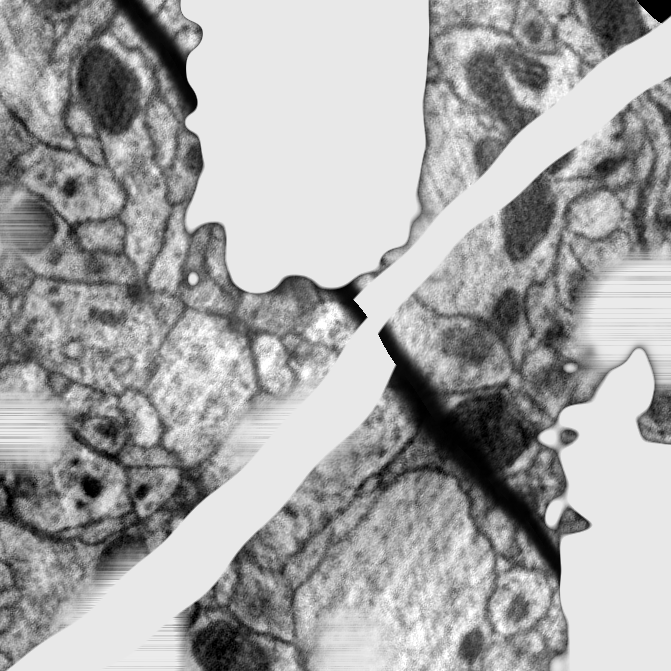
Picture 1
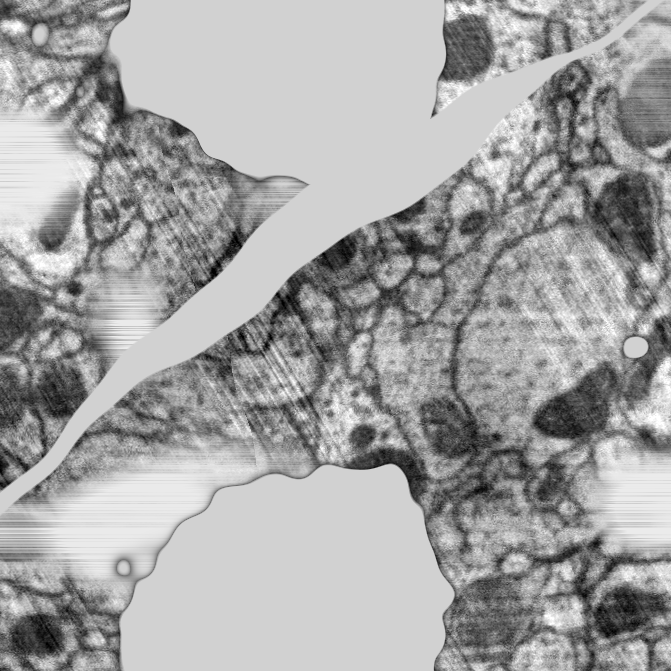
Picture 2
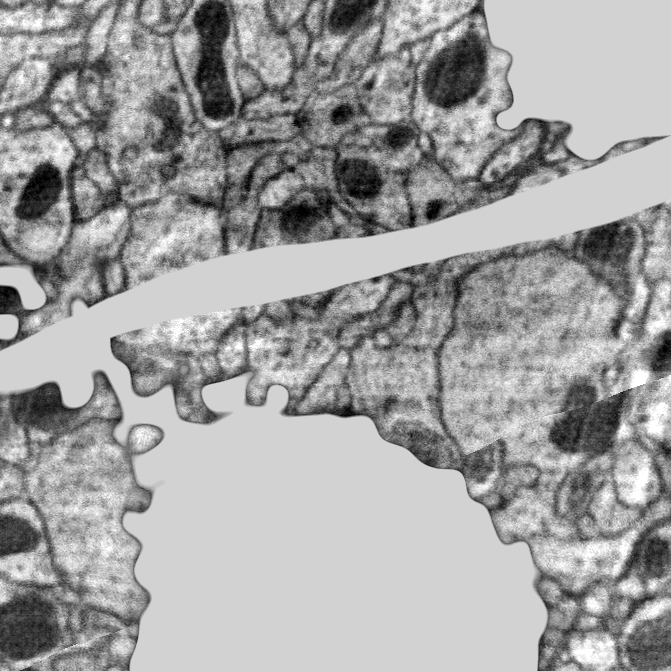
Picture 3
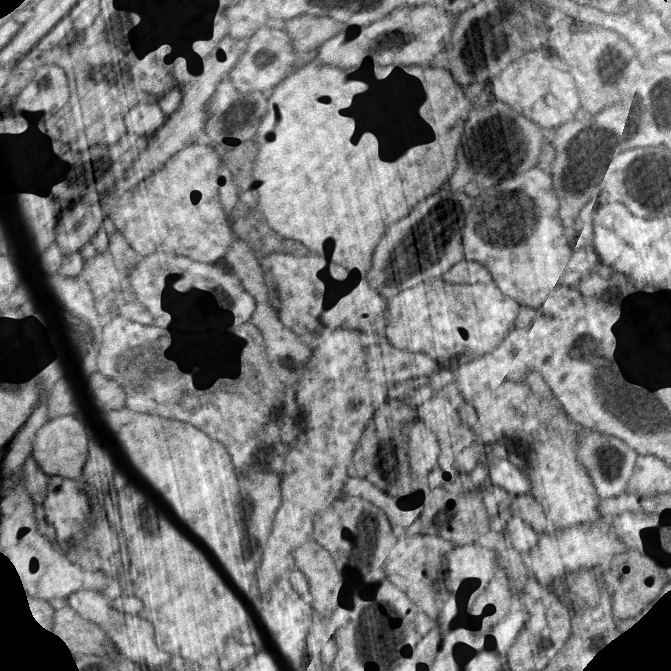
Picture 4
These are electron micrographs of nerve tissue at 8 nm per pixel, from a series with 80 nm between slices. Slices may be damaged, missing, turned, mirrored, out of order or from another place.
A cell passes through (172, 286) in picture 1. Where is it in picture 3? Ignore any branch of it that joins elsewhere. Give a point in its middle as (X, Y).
(243, 131)

